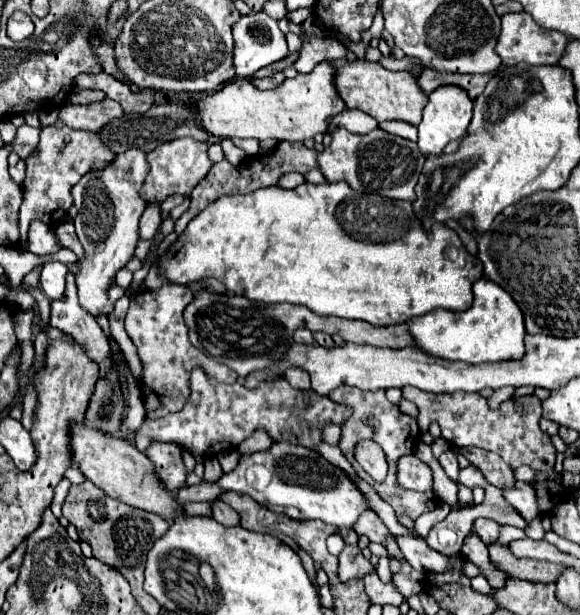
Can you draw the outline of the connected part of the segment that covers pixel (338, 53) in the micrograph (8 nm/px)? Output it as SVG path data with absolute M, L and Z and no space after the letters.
M304 34L302 36L302 48L298 54L298 60L294 62L294 68L300 74L308 74L314 70L316 64L324 60L340 60L346 56L346 46L334 38L334 36L314 36L314 34Z

